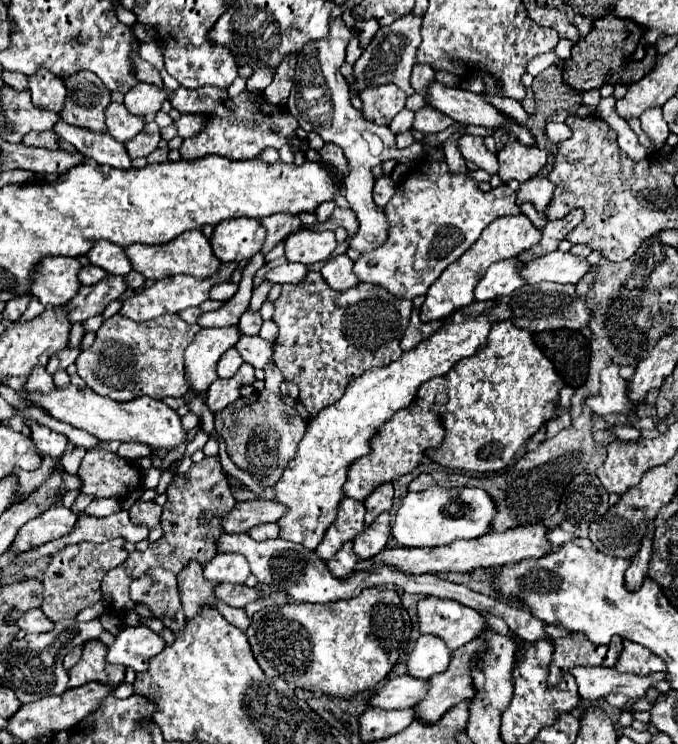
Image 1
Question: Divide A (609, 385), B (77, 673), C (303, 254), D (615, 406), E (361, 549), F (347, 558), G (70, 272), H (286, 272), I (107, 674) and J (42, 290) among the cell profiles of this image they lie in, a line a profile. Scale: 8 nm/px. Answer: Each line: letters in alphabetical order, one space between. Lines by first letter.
A D
B I
C
E
F
G J
H

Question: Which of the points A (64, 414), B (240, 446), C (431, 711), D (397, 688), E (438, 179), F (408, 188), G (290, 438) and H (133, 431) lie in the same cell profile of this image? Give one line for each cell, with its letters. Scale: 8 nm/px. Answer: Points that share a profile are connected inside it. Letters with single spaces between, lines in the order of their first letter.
A H
B G
C
D
E F

